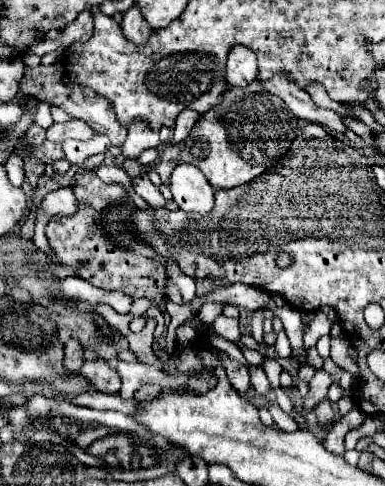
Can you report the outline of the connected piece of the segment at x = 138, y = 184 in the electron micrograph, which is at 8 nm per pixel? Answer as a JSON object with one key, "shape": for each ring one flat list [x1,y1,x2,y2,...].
{"shape":[[143,173,143,175,139,175,139,177,135,177,133,179,133,189,135,189,135,193,139,195,139,197,143,197,151,207,165,207,165,199,163,199,163,195,159,193,159,189,151,183,151,179,149,179,149,175,147,173]]}

